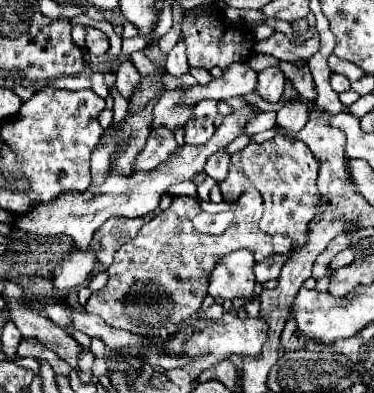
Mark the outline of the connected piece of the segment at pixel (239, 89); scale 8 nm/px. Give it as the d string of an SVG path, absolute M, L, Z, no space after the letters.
M232 63L220 79L212 79L208 85L196 85L184 91L184 101L194 105L202 99L226 101L236 95L246 95L256 89L256 71L248 63Z

